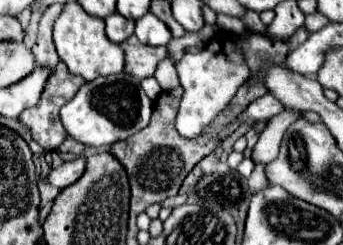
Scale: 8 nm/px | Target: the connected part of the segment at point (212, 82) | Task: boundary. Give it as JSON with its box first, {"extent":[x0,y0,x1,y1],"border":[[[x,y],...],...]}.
{"extent":[176,39,250,139],"border":[[[212,39],[202,51],[186,53],[182,61],[176,65],[176,71],[180,75],[180,85],[184,89],[180,111],[176,117],[176,129],[180,131],[180,135],[188,139],[200,135],[204,127],[210,125],[216,119],[216,115],[230,103],[236,89],[250,77],[244,51],[232,39],[226,41]]]}

